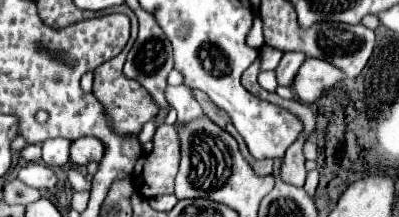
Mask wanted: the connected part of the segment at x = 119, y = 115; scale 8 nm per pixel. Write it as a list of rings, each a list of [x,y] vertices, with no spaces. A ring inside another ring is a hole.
[[[131,38],[131,42],[127,44],[127,48],[119,56],[115,56],[113,60],[107,60],[105,64],[101,64],[95,70],[95,82],[93,82],[93,94],[105,106],[107,114],[111,116],[113,130],[119,132],[119,134],[139,134],[141,126],[159,112],[159,108],[151,100],[149,92],[145,92],[145,88],[141,88],[141,84],[137,84],[135,80],[129,80],[129,78],[123,76],[125,56],[127,56],[131,44],[133,44],[133,38]]]

